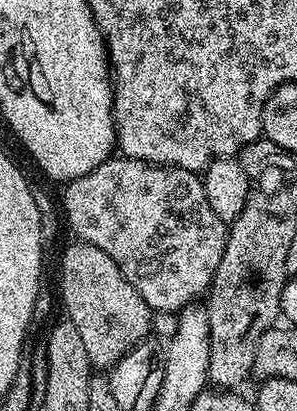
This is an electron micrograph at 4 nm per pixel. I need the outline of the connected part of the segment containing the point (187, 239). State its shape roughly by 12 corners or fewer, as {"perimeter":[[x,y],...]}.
{"perimeter":[[112,158],[63,192],[152,313],[206,293],[228,225],[196,173]]}

